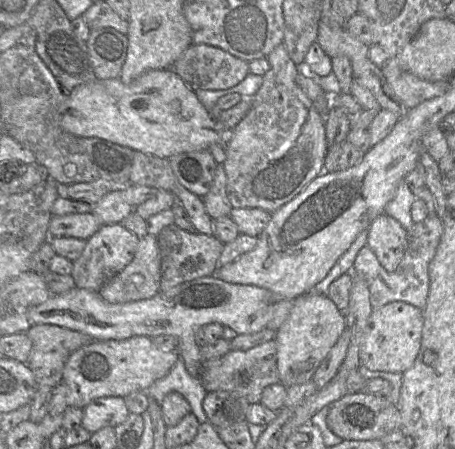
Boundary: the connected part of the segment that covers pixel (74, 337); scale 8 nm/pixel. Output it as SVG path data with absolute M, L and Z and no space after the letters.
M51 324L32 325L26 333L32 341L27 365L37 386L49 386L52 389L62 382L69 356L94 341L79 331Z

